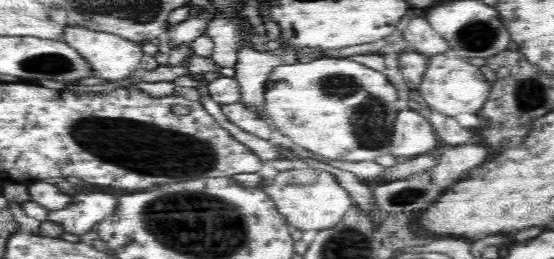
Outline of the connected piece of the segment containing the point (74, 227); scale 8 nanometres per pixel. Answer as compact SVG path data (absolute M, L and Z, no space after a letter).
M82 192L71 196L72 200L66 208L51 210L47 221L59 224L66 236L70 234L86 234L96 228L101 220L116 210L118 198L110 192Z

